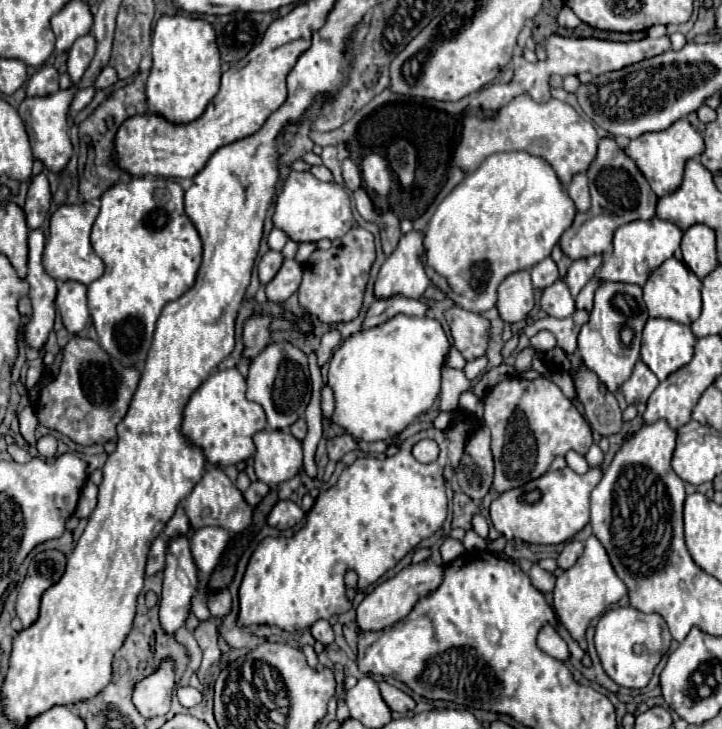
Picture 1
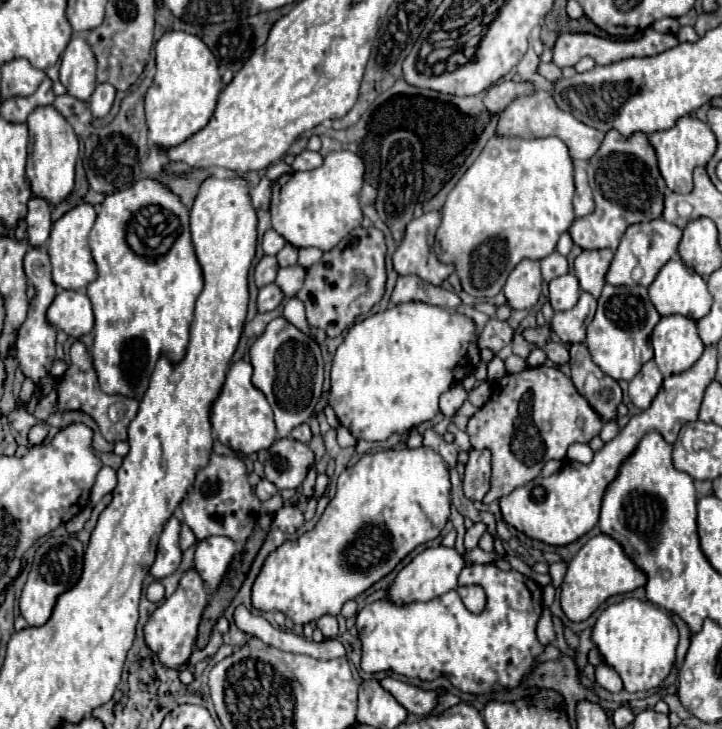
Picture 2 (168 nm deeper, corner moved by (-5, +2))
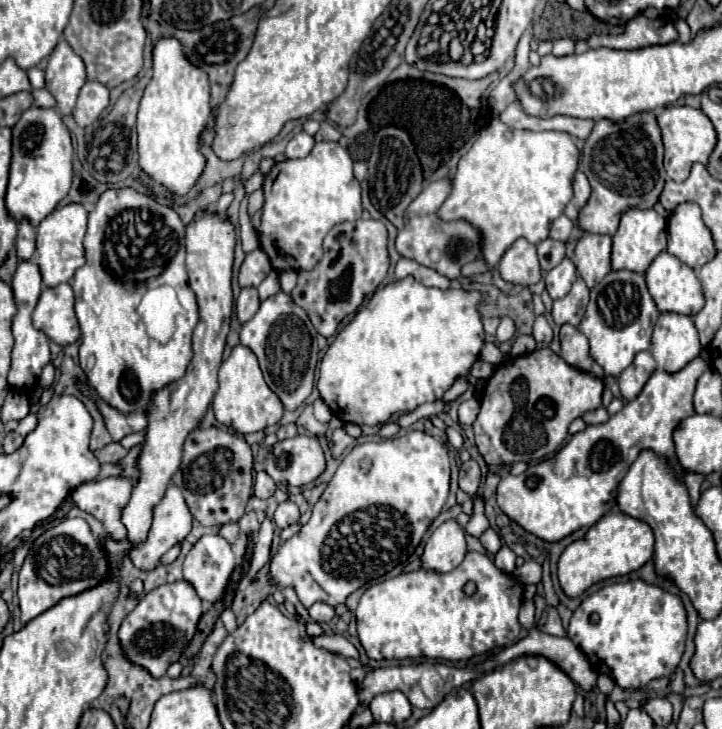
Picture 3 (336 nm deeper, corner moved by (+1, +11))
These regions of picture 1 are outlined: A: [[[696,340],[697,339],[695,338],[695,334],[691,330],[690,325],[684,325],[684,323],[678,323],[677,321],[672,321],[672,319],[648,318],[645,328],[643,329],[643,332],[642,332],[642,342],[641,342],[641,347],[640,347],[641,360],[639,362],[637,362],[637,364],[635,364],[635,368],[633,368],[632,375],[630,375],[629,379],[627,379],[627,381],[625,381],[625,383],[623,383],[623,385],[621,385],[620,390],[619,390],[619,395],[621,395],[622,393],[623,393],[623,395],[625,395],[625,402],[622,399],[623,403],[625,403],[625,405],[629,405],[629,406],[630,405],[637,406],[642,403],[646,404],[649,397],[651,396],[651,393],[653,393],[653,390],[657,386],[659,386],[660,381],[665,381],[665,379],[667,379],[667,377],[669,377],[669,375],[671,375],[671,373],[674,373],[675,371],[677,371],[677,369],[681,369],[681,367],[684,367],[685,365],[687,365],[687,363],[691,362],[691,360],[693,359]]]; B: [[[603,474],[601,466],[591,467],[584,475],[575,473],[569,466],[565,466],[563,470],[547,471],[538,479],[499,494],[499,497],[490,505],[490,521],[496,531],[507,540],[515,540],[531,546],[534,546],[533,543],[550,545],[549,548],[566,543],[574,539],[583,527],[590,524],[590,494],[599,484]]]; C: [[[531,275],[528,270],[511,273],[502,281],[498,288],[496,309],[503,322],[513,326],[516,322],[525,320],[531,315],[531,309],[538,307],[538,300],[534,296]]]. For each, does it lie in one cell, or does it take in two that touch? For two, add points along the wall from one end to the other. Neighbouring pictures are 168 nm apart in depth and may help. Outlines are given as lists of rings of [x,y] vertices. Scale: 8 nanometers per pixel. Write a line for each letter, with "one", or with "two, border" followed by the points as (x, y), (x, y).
A: two, border (641, 360), (651, 371), (659, 382)
B: one
C: one

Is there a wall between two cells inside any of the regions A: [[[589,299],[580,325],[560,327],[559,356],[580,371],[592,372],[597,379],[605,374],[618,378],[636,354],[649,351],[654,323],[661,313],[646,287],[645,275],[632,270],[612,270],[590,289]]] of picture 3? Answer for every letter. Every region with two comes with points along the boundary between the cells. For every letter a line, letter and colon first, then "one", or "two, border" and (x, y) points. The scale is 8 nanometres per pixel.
A: two, border (577, 327), (588, 341), (589, 355), (602, 369), (604, 374)

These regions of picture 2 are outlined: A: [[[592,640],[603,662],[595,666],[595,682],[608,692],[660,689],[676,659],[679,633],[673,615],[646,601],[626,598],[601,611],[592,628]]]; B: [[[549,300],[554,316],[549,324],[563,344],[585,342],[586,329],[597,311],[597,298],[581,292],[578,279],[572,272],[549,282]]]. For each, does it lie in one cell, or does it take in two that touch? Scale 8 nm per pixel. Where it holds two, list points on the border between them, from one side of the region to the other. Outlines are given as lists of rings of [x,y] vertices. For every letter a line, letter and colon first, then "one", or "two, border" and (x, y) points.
A: two, border (603, 662), (609, 664), (617, 672), (624, 688)
B: two, border (581, 292), (577, 301), (570, 308), (555, 312)

